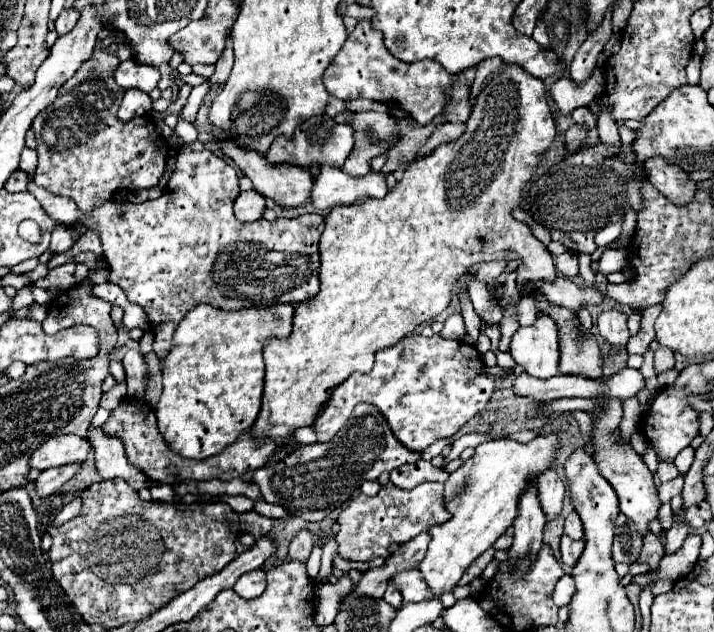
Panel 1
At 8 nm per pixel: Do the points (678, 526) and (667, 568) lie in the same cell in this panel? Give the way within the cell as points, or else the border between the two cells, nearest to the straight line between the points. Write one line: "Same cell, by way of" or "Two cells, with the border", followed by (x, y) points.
Two cells, with the border (665, 555), (671, 556), (673, 553), (679, 551), (681, 545), (683, 545), (683, 541), (685, 541), (687, 535), (690, 535), (691, 531)

